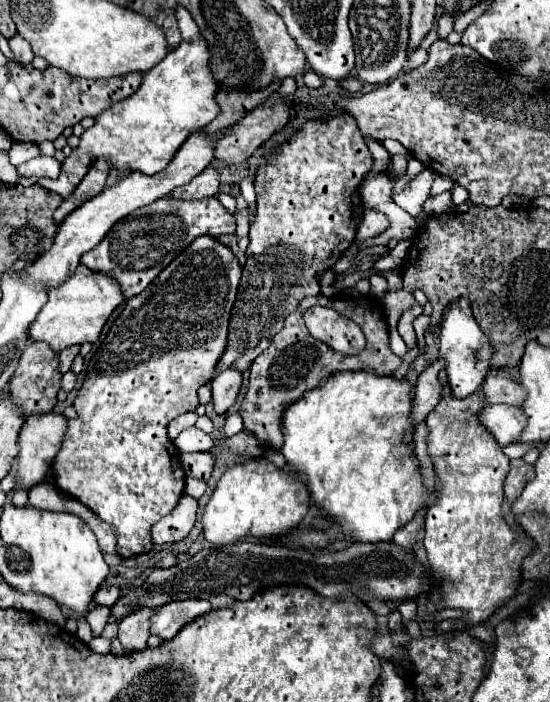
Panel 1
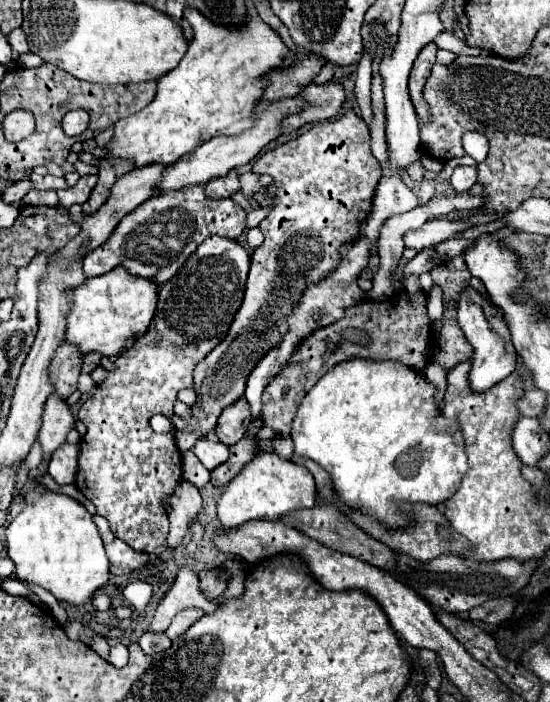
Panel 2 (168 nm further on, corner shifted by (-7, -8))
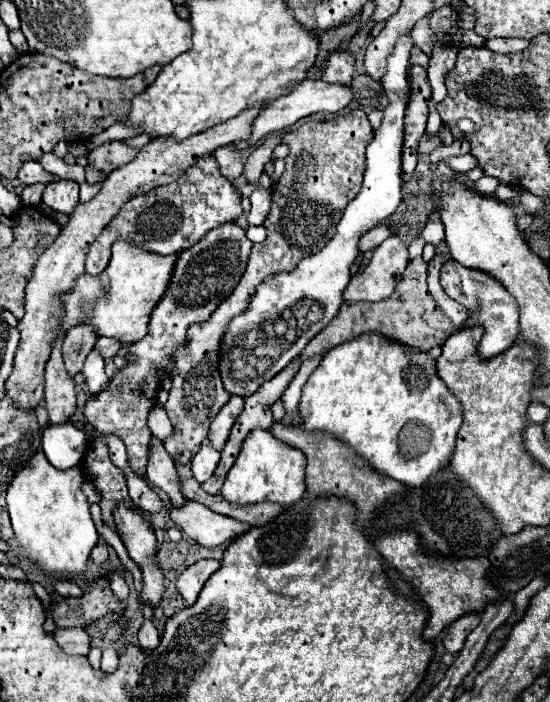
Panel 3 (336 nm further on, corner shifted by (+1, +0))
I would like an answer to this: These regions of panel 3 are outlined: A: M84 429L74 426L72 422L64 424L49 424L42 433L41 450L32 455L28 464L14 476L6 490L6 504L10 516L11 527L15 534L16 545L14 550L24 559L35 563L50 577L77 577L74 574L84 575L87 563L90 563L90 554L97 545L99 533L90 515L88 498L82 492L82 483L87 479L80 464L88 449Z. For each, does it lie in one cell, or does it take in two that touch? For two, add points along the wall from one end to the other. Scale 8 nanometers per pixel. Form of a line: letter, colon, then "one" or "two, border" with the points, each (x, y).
A: two, border (41, 449), (55, 467), (66, 469), (79, 465)

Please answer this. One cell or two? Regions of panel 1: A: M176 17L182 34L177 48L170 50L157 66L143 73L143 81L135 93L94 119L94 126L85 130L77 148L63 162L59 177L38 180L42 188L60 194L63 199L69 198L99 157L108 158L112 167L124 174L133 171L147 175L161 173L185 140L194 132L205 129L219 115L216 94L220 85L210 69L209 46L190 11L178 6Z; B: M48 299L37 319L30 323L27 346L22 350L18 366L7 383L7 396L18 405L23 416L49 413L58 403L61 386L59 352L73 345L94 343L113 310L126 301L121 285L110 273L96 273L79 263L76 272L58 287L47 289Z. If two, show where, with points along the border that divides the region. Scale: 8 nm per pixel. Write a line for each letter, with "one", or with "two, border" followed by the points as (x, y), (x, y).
A: one
B: two, border (30, 341), (42, 340), (57, 353)

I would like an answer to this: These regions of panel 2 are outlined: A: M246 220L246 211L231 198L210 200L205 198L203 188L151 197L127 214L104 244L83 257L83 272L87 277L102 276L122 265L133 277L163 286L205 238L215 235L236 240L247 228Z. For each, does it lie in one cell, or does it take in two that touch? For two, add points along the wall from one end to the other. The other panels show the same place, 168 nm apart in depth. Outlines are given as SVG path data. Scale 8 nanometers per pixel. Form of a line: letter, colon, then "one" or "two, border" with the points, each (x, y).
A: one

